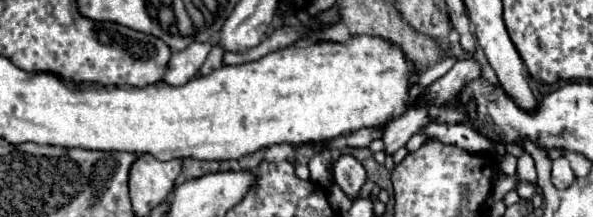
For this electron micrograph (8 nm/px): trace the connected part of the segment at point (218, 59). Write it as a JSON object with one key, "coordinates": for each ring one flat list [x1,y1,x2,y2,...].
{"coordinates":[[215,43,215,45,213,45,213,49,211,49,211,53,209,53,209,57,207,57,207,61,203,63,203,67,199,69,199,73,197,73,197,75,209,75,211,71,219,69,219,67,223,65,223,55,225,55,225,51,221,49,221,45,219,45,219,43]]}

